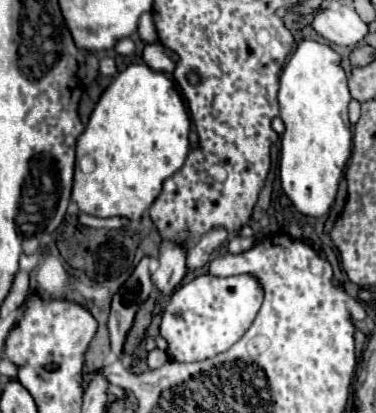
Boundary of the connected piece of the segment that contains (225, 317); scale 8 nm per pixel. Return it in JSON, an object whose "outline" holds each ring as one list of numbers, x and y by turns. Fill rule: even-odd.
{"outline":[[200,275,184,283,172,293,162,313,160,335,168,341,168,357,186,363,202,361,226,351,248,331,260,305,262,291,258,291,258,281,252,275,234,275,222,279]]}

